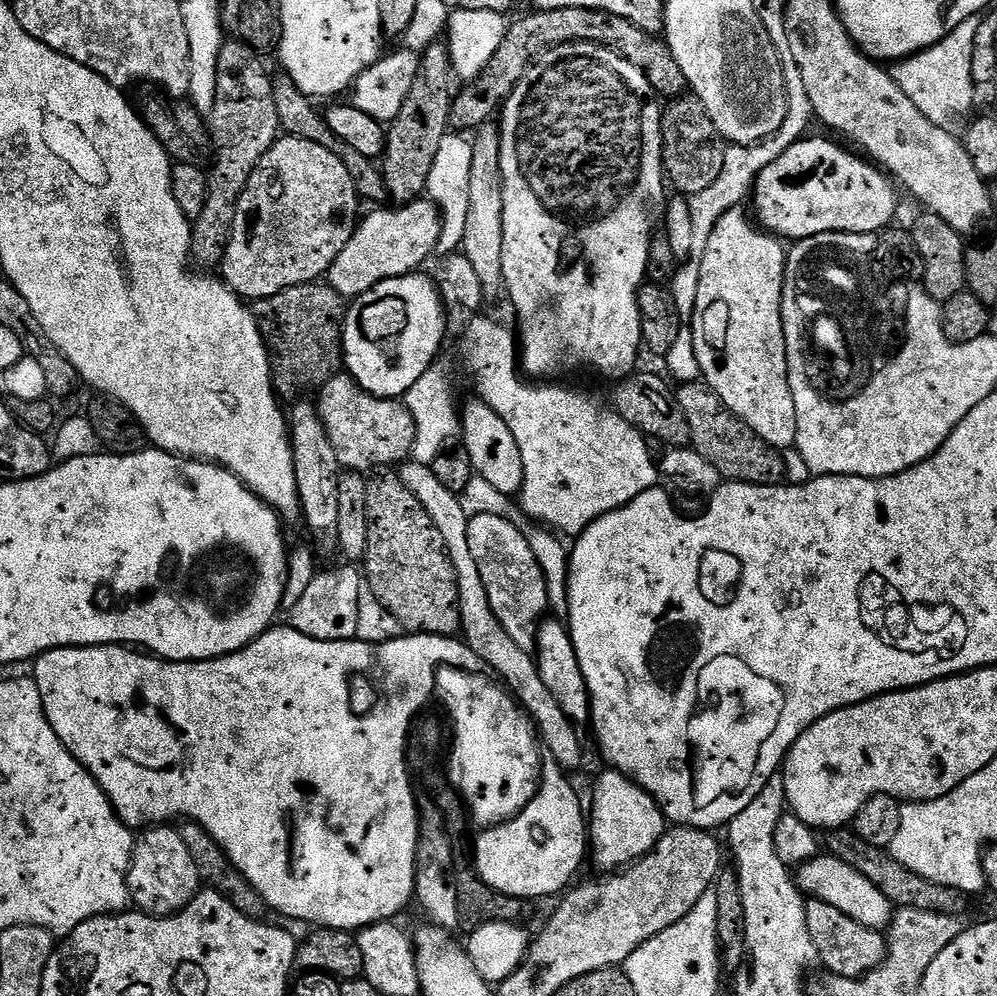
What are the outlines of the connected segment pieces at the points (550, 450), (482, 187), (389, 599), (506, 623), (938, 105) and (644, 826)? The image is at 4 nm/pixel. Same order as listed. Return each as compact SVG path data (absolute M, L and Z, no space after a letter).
M473 315L469 319L472 321L464 328L464 360L468 363L468 368L472 371L473 378L476 379L476 392L480 395L477 397L483 403L488 404L490 410L494 410L494 414L498 414L498 418L502 418L502 422L506 422L506 426L510 426L510 434L514 434L514 442L518 442L518 451L522 453L522 474L524 475L524 481L518 493L518 504L529 521L535 522L540 526L547 526L549 529L555 530L565 537L575 538L580 533L585 532L598 518L602 518L606 514L610 514L614 510L626 506L634 498L638 498L638 494L657 487L658 464L650 454L648 441L644 433L636 429L630 422L622 419L616 411L609 410L607 407L605 407L606 409L599 408L590 397L583 396L582 393L575 392L572 388L563 388L562 385L556 384L560 382L529 382L522 375L521 369L518 367L517 333L513 329L511 332L506 325L499 324L498 321L491 320L490 317L484 315Z
M495 123L484 124L472 140L474 162L470 162L470 210L466 214L466 234L462 255L470 258L485 297L501 295L504 288L502 274L502 174L500 173L500 129Z
M380 470L368 480L366 518L370 538L362 572L378 601L408 634L455 637L461 631L458 582L438 526L422 510L399 475Z
M478 514L468 521L468 537L470 538L470 554L482 574L482 586L486 586L486 594L490 600L490 610L494 610L494 618L514 638L514 646L529 654L537 651L537 636L540 625L549 611L546 598L546 580L542 578L542 568L534 559L534 552L530 550L528 539L517 525L506 518L494 514Z
M971 16L962 22L942 42L930 46L926 50L916 52L908 59L899 61L891 69L892 77L902 86L902 94L930 118L938 126L948 128L959 116L964 116L972 108L978 92L977 84L972 81L970 74L970 58L974 46L974 34L978 34L980 16Z
M607 770L596 780L596 789L592 792L592 812L590 808L590 856L596 859L600 870L619 870L655 848L666 831L664 811L658 802L645 788L639 788L630 777L623 772Z

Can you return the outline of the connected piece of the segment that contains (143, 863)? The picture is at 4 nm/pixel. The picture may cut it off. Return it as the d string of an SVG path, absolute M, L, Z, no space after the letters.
M153 826L151 828L143 829L135 837L134 843L132 845L132 861L130 862L130 866L128 867L128 898L129 901L139 911L145 912L147 916L172 916L176 912L181 912L183 908L188 905L197 894L199 894L202 890L202 881L200 879L200 875L198 874L198 866L194 866L194 857L190 855L190 849L187 848L186 842L182 842L182 834L175 827L172 826Z

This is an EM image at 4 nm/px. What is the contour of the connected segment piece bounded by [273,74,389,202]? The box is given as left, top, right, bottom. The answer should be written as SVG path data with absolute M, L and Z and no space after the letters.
M286 74L280 75L273 81L274 88L274 102L275 110L278 112L278 118L280 122L281 131L285 135L290 135L298 138L302 138L304 141L315 142L318 146L325 147L330 151L330 154L337 155L342 161L342 166L346 166L346 170L350 170L350 178L354 182L356 187L357 197L361 201L364 200L380 200L376 202L384 202L389 199L388 187L384 184L384 173L378 167L377 161L366 158L366 154L358 154L358 150L354 150L354 146L347 145L346 142L342 142L336 134L329 128L329 124L323 118L320 110L316 110L313 104L306 98L305 94L298 88L297 81L292 80Z

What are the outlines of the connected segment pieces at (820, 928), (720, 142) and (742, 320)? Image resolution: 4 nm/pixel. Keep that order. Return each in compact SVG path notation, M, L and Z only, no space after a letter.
M809 899L806 903L806 930L810 930L810 938L816 947L819 963L824 963L833 976L854 978L873 972L888 953L888 942L883 931L867 928L854 918L846 918L842 910L834 910L821 900Z
M691 94L677 96L672 104L663 109L662 142L664 143L664 174L669 185L677 188L684 198L696 196L706 186L714 186L714 178L722 174L722 162L726 162L724 149L726 141L718 134L714 122L710 122L710 114L706 114L706 106L698 97Z
M743 207L731 208L718 218L714 234L710 234L710 242L706 242L706 250L699 260L698 302L694 302L690 321L694 354L698 354L703 383L718 394L721 402L771 448L787 450L796 443L798 414L794 410L794 384L788 378L790 349L784 337L786 248L777 237L757 227L753 217L749 213L748 217L744 211Z

